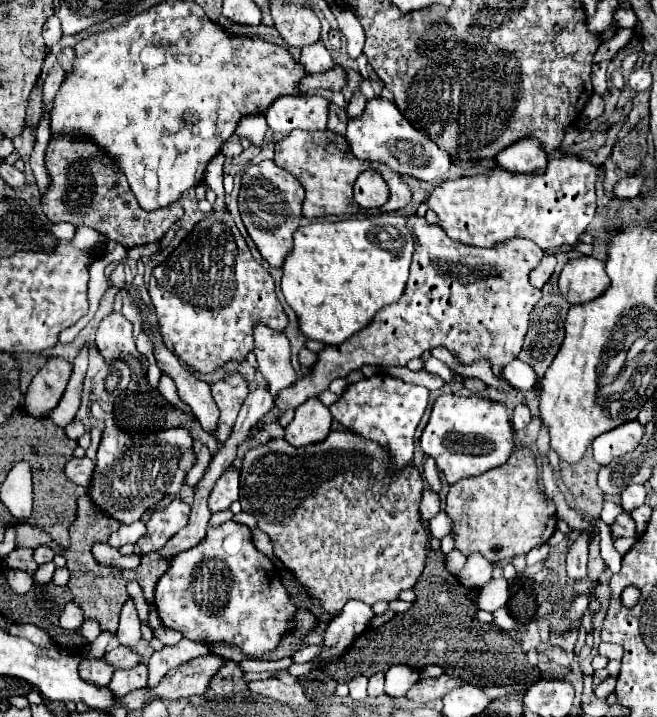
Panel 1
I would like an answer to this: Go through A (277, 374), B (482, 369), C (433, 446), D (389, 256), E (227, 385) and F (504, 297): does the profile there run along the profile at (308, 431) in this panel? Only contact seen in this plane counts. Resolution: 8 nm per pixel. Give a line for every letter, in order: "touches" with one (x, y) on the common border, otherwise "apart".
A: apart
B: apart
C: apart
D: apart
E: apart
F: touches (306, 401)

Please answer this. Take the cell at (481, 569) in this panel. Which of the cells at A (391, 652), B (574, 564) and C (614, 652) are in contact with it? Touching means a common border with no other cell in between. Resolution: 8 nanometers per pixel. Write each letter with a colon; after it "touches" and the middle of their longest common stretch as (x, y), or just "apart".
A: touches (465, 585)
B: apart
C: apart

